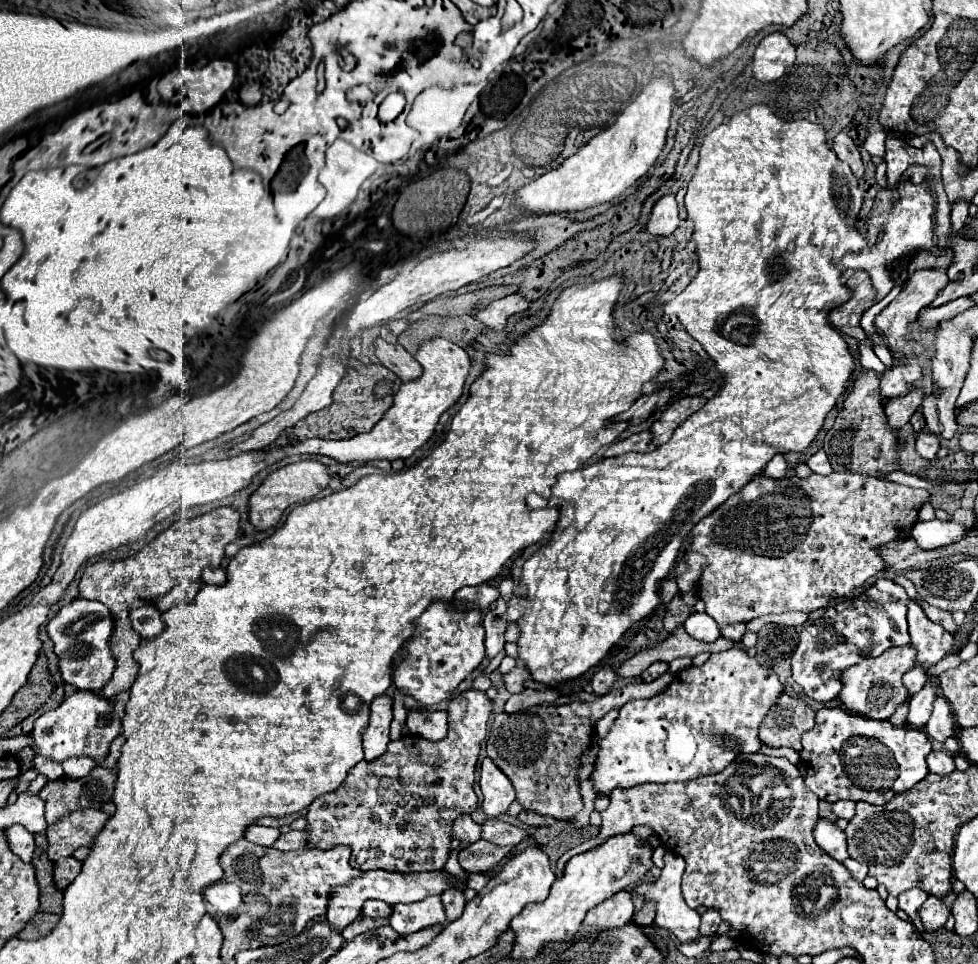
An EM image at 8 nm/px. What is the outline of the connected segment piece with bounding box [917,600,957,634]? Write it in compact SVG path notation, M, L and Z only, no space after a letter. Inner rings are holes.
M917 600L917 602L919 602L919 606L923 608L923 612L925 612L925 616L927 616L929 620L941 624L941 626L943 626L947 632L951 632L951 634L957 630L957 624L953 622L953 618L951 618L949 612L941 610L941 608L935 608L935 606L931 606L931 604L923 602L923 600Z

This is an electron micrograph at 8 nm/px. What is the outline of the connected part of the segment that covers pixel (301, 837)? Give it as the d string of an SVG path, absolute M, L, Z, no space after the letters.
M291 830L287 834L281 834L279 840L273 844L277 850L299 850L307 846L307 830Z

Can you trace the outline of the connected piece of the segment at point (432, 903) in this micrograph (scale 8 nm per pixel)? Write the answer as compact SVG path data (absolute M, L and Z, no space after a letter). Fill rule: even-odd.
M427 896L425 900L413 904L399 904L393 906L393 914L389 926L399 934L411 934L435 924L443 924L445 910L439 896Z

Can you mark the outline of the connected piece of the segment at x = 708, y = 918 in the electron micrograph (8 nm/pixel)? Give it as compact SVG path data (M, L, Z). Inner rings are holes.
M707 908L707 912L701 918L701 928L699 930L703 930L705 936L711 936L719 928L719 924L721 924L719 910L717 908Z

